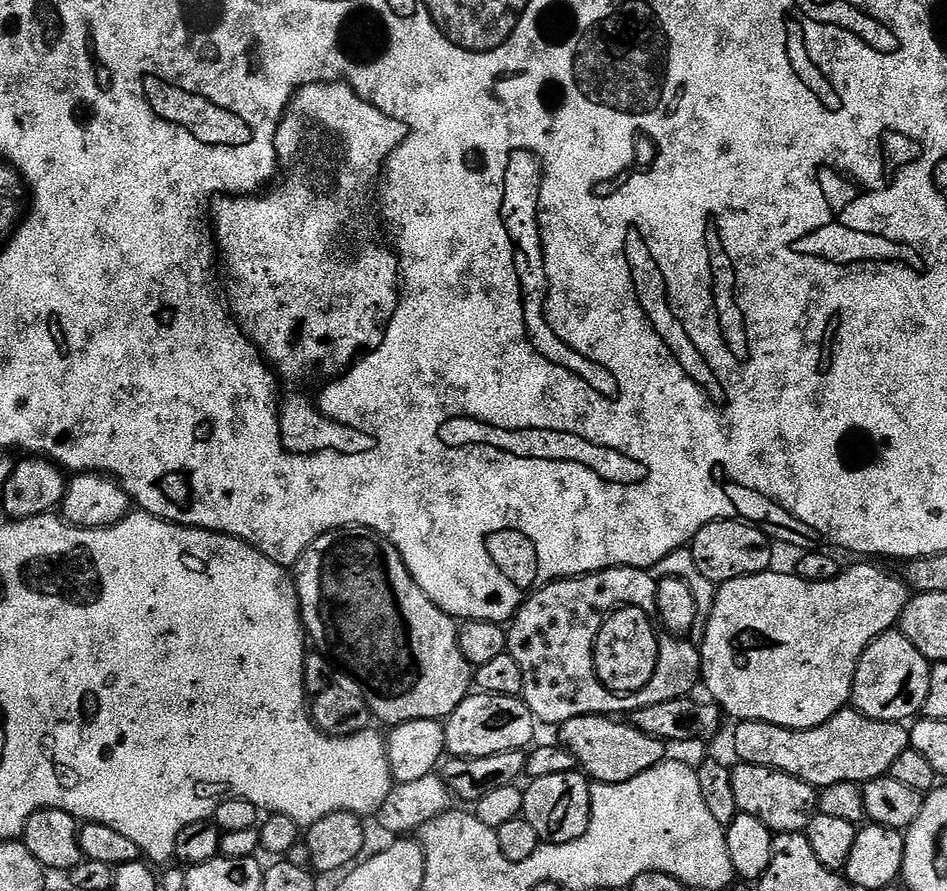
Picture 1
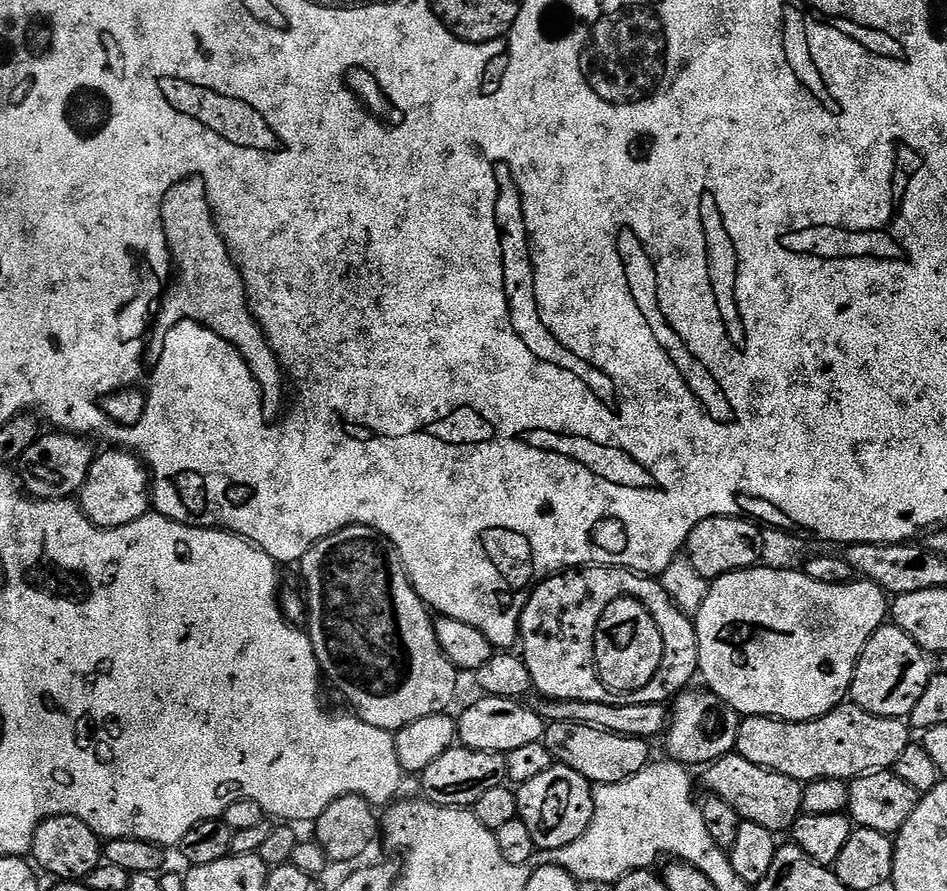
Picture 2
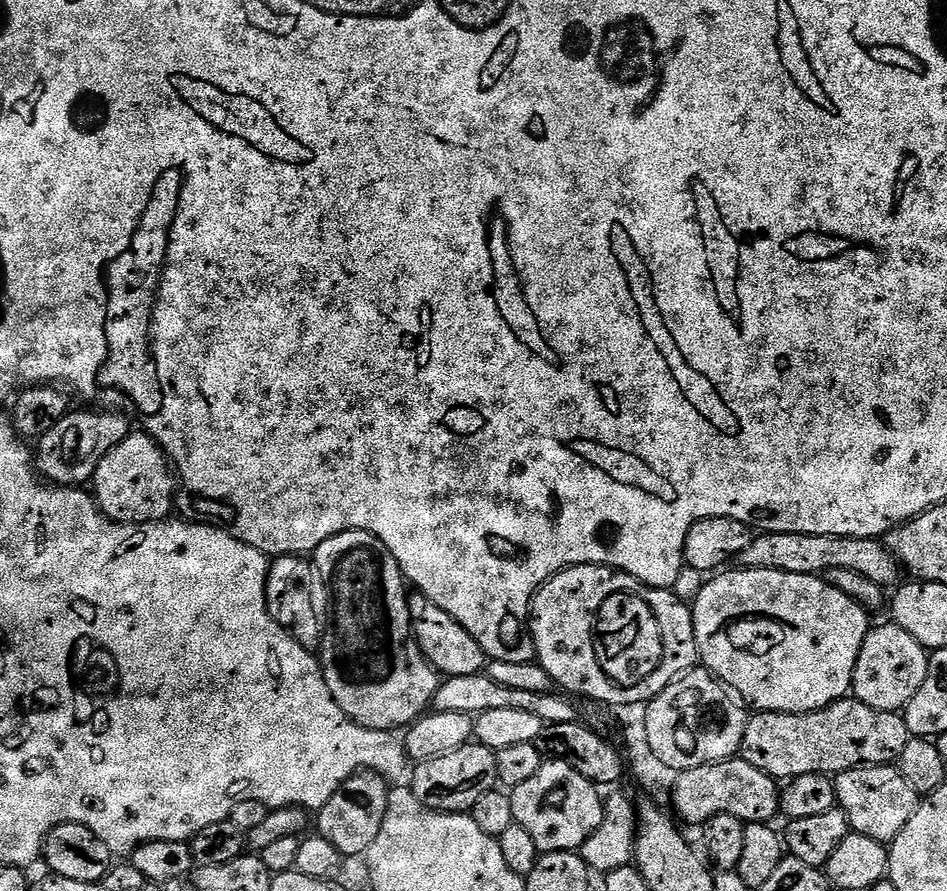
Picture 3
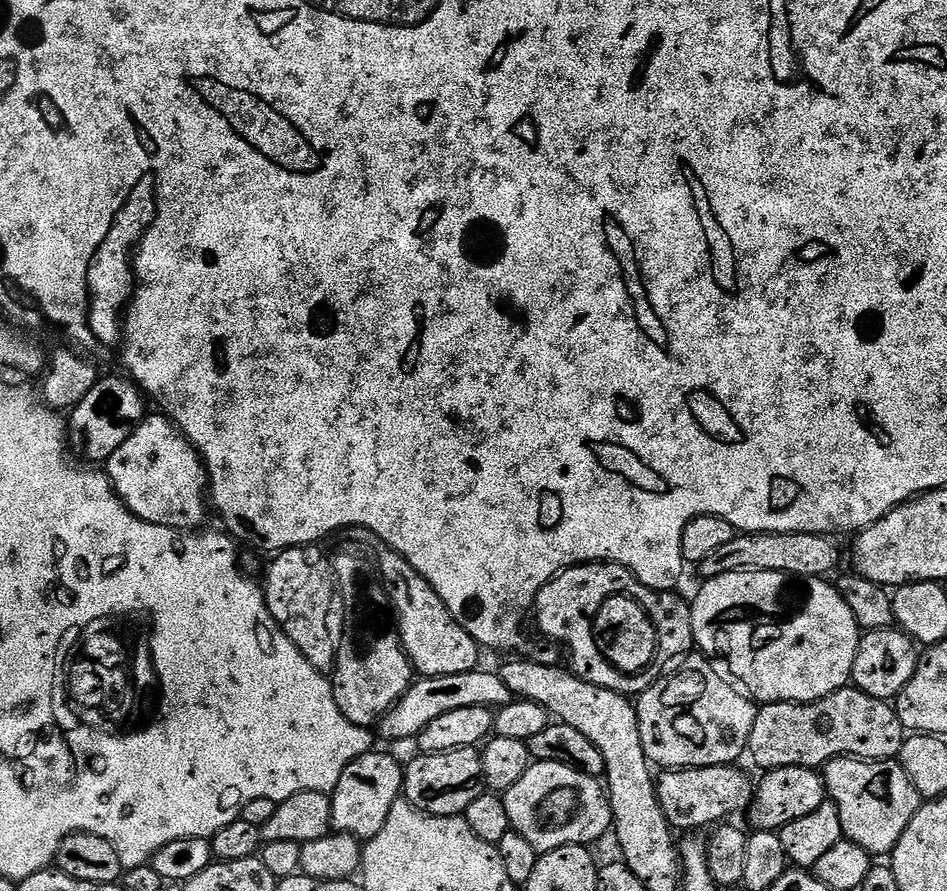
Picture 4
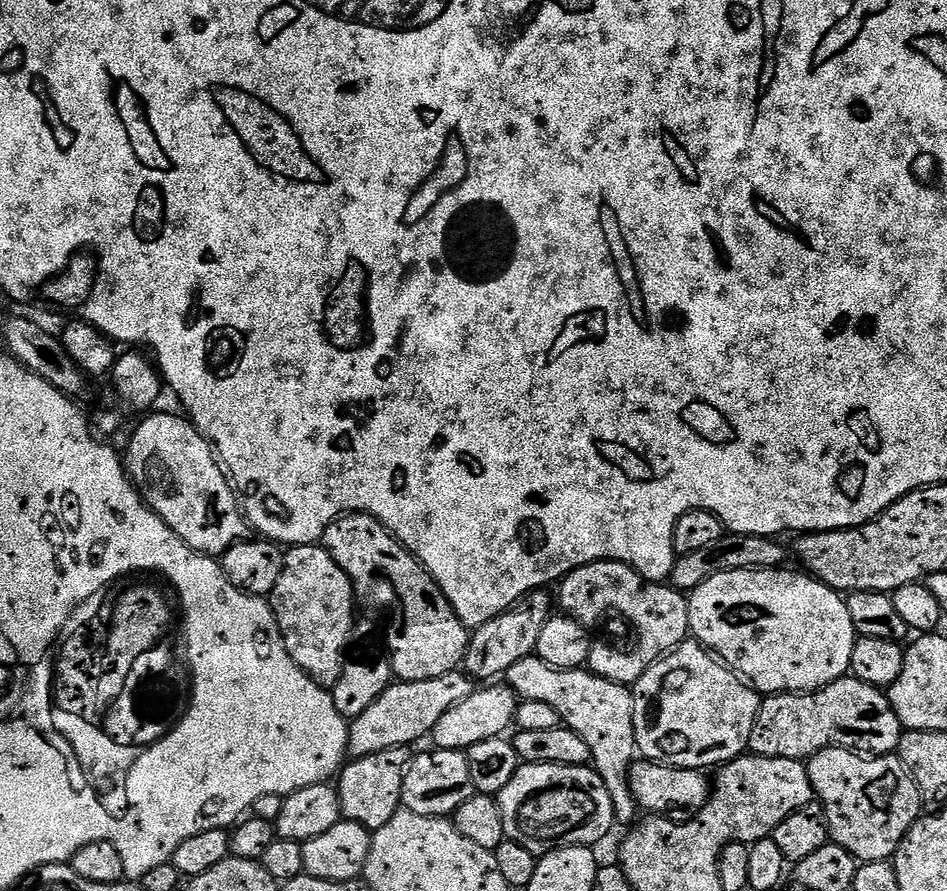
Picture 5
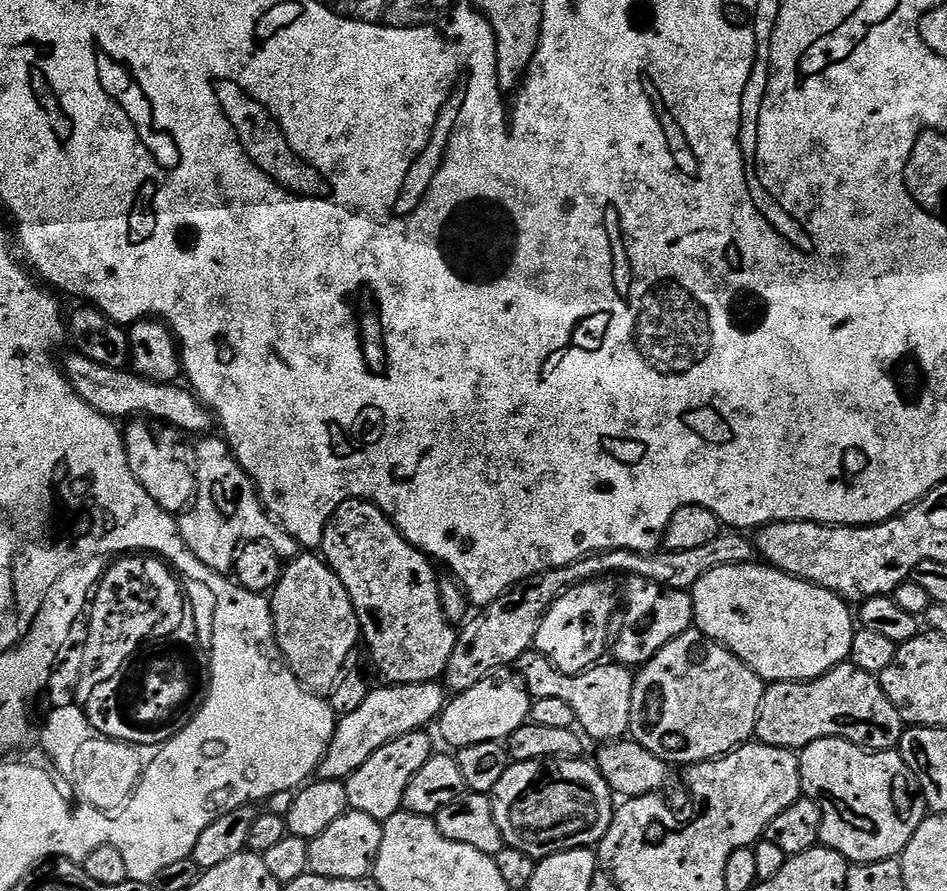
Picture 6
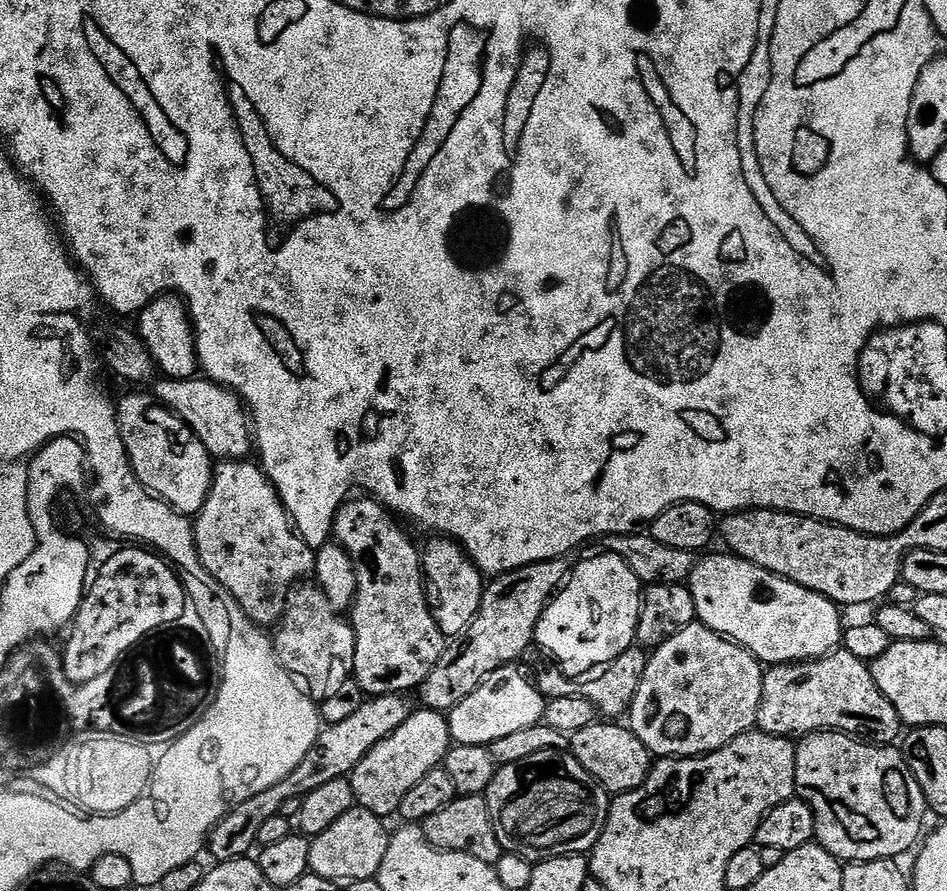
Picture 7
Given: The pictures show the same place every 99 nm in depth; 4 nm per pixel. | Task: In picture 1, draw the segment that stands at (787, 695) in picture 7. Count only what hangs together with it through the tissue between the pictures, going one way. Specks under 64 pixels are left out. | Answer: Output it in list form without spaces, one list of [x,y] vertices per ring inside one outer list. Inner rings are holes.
[[[852,706],[845,707],[844,711],[834,714],[816,728],[783,728],[761,720],[742,720],[735,727],[732,748],[736,751],[735,759],[739,763],[785,772],[794,778],[805,780],[817,790],[829,788],[838,782],[854,782],[863,786],[874,778],[887,776],[891,773],[898,754],[902,754],[910,746],[910,732],[903,723],[875,720],[869,716],[863,716]]]

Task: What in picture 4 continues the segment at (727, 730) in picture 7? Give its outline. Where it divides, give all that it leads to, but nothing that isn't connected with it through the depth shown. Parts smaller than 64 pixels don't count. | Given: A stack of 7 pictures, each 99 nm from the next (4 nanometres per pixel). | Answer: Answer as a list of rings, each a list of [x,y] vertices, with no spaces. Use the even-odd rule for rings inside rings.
[[[689,654],[679,661],[675,666],[669,667],[655,682],[635,701],[636,717],[638,718],[638,730],[642,734],[642,746],[646,750],[649,761],[653,765],[659,766],[664,770],[679,770],[681,768],[705,768],[706,766],[722,766],[723,764],[735,765],[736,760],[742,757],[748,750],[748,739],[750,738],[750,730],[754,730],[754,718],[756,717],[758,708],[755,703],[731,679],[719,676],[712,669],[713,661],[704,654]]]

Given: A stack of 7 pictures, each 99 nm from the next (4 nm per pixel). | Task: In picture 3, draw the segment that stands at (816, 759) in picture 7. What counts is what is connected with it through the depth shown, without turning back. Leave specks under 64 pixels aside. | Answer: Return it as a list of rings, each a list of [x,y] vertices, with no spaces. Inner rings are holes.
[[[869,764],[863,768],[851,768],[839,773],[835,777],[834,783],[836,785],[836,803],[846,814],[849,829],[858,834],[866,834],[866,838],[885,842],[892,841],[902,830],[902,826],[906,826],[906,822],[910,822],[910,814],[914,814],[918,803],[916,791],[912,789],[910,782],[906,782],[906,778],[902,778],[899,767],[896,766]]]

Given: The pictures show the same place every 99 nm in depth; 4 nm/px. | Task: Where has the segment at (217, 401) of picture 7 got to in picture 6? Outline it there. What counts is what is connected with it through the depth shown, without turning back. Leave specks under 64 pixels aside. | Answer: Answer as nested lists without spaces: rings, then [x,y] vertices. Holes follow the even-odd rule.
[[[72,350],[69,353],[69,356],[62,360],[62,371],[68,380],[68,385],[78,394],[78,398],[82,398],[82,402],[86,402],[86,406],[98,410],[98,414],[109,416],[111,420],[117,422],[123,422],[127,416],[130,416],[129,418],[147,418],[149,421],[171,426],[184,434],[185,432],[200,432],[196,434],[204,434],[211,429],[208,427],[213,427],[214,417],[212,413],[201,404],[195,392],[187,387],[177,386],[176,384],[154,383],[152,380],[142,379],[131,370],[98,366],[98,362],[90,362],[90,358],[86,358],[81,352]]]

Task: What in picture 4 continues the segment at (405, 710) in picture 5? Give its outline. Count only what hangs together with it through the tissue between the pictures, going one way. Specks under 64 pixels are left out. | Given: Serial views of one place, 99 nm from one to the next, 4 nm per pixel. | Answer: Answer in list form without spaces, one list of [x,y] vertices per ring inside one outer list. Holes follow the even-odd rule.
[[[496,670],[426,676],[409,686],[399,702],[378,721],[378,729],[380,728],[380,736],[384,740],[415,741],[420,732],[426,730],[430,722],[434,722],[434,718],[442,718],[442,714],[450,714],[450,710],[466,710],[466,706],[499,710],[511,704],[513,699],[512,692],[506,690],[506,682],[502,682],[500,673]]]

